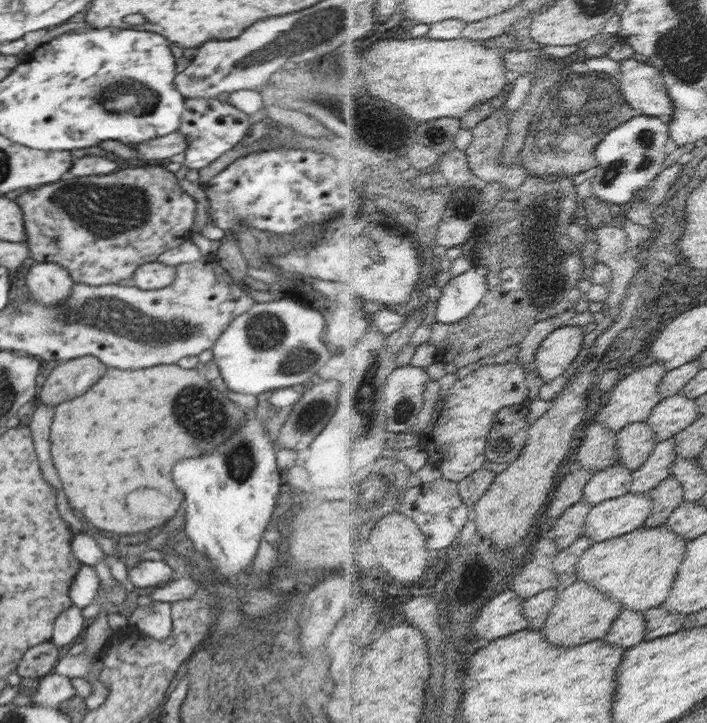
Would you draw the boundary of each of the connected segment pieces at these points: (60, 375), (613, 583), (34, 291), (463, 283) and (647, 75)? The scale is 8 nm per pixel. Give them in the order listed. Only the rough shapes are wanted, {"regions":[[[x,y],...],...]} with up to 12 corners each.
{"regions":[[[94,356],[44,374],[37,405],[56,408],[94,386],[107,366]],[[669,523],[592,545],[579,580],[647,613],[672,594],[689,542]],[[63,265],[30,267],[33,299],[52,307],[67,299],[74,282]],[[473,266],[443,288],[438,322],[468,318],[488,294],[487,267]],[[628,59],[620,72],[631,105],[669,119],[675,104],[664,73]]]}

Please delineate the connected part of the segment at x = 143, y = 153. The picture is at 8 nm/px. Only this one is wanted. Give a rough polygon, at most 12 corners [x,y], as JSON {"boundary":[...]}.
{"boundary":[[170,135],[132,146],[146,161],[184,152],[186,137]]}

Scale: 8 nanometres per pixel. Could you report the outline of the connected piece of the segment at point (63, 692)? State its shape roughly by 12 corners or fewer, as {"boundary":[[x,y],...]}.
{"boundary":[[42,677],[37,702],[66,707],[76,697],[70,678]]}

